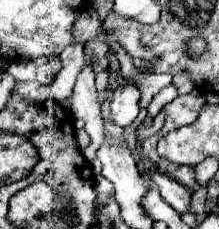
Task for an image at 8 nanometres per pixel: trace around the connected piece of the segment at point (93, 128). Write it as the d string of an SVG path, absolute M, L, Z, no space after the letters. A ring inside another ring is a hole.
M84 53L86 65L78 75L74 93L70 97L72 105L70 111L74 117L82 117L86 121L86 131L92 137L92 145L88 153L96 153L96 149L104 143L104 123L100 115L100 103L98 103L98 93L94 89L94 71L92 71L92 53Z

